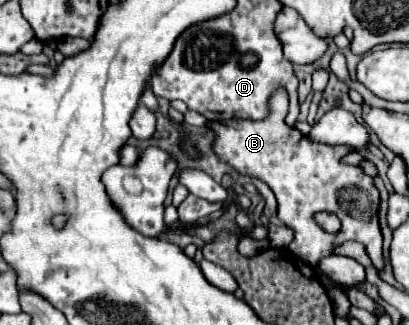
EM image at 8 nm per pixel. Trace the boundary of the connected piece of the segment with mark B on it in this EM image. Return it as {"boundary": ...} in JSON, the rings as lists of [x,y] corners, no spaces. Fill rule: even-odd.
{"boundary":[[[276,89],[276,93],[272,93],[272,97],[268,99],[268,117],[262,121],[252,121],[252,119],[230,119],[230,121],[212,121],[206,123],[208,129],[214,133],[214,153],[218,155],[218,159],[222,163],[232,165],[240,175],[248,175],[254,179],[264,181],[276,195],[276,201],[280,203],[278,207],[278,219],[294,229],[294,239],[290,243],[290,251],[296,253],[304,263],[308,265],[316,265],[316,261],[320,261],[322,257],[328,257],[334,253],[334,247],[342,245],[344,241],[358,241],[366,245],[368,257],[372,259],[372,263],[376,265],[376,269],[382,269],[382,233],[378,227],[378,191],[374,187],[374,181],[364,175],[364,171],[360,167],[354,165],[344,165],[340,163],[340,157],[353,151],[348,145],[329,146],[322,143],[314,143],[308,137],[300,135],[298,129],[286,127],[284,123],[284,111],[288,111],[288,93],[286,89]],[[316,211],[332,211],[340,217],[342,221],[342,229],[336,235],[330,235],[326,231],[322,231],[312,215]]]}

